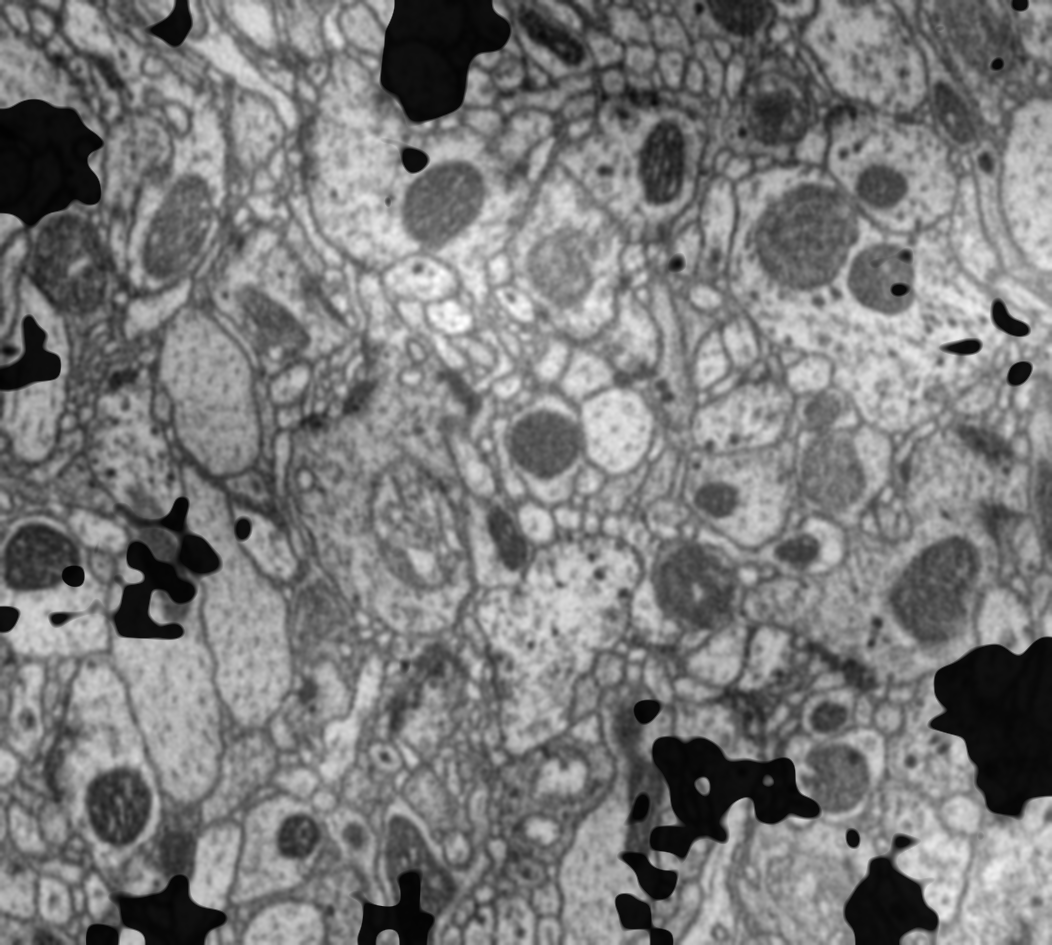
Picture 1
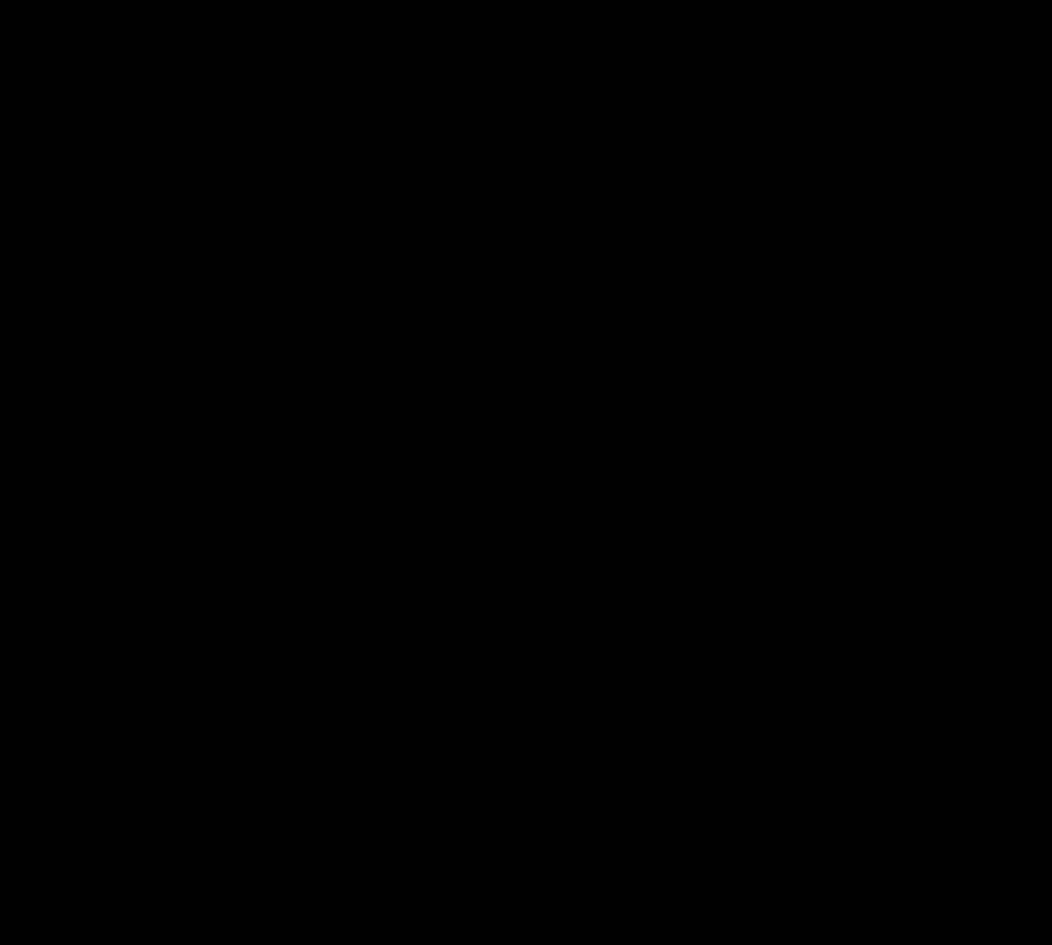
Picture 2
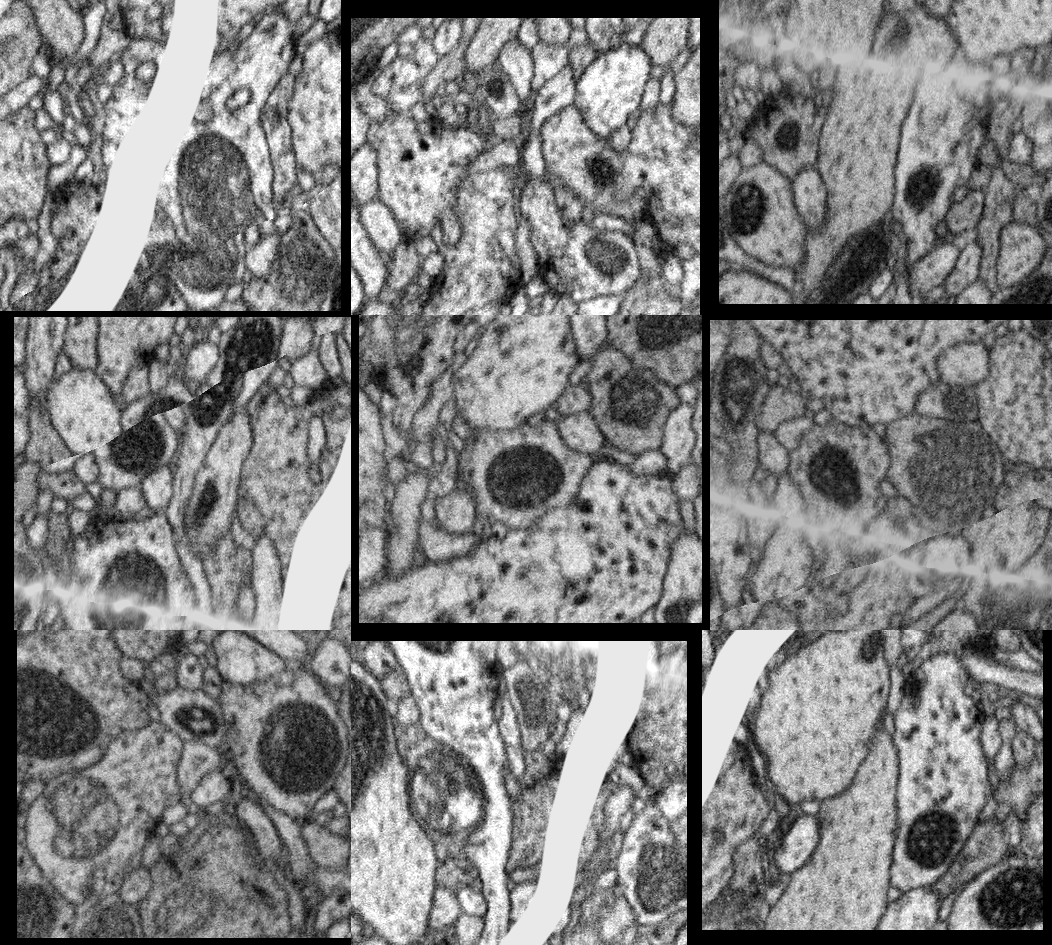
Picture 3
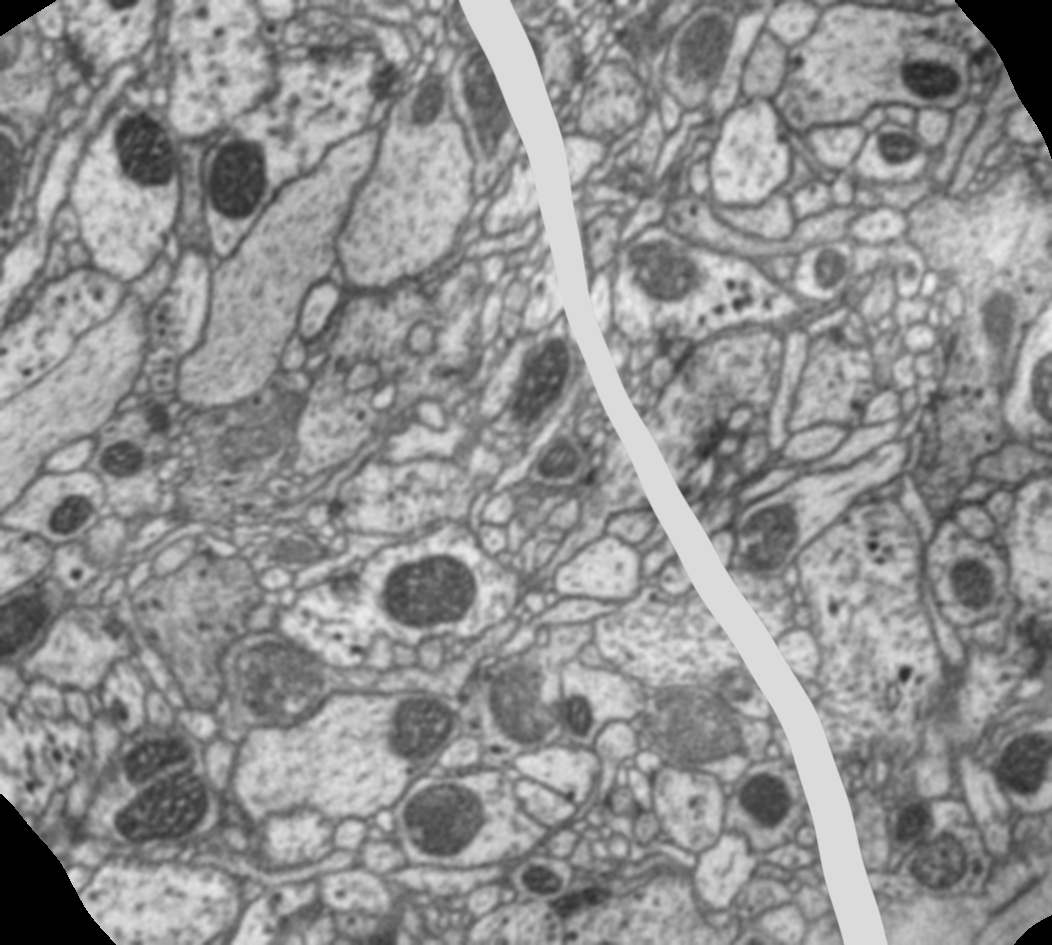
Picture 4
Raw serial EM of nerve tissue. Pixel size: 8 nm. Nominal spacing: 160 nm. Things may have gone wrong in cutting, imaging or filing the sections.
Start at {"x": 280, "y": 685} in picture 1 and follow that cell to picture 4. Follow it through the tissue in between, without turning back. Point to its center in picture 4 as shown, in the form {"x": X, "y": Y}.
{"x": 255, "y": 300}

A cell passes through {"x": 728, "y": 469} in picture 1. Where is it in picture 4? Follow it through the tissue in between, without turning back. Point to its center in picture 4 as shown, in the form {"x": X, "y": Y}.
{"x": 593, "y": 695}

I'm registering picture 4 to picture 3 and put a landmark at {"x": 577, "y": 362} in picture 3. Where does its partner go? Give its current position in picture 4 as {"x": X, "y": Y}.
{"x": 1030, "y": 474}

